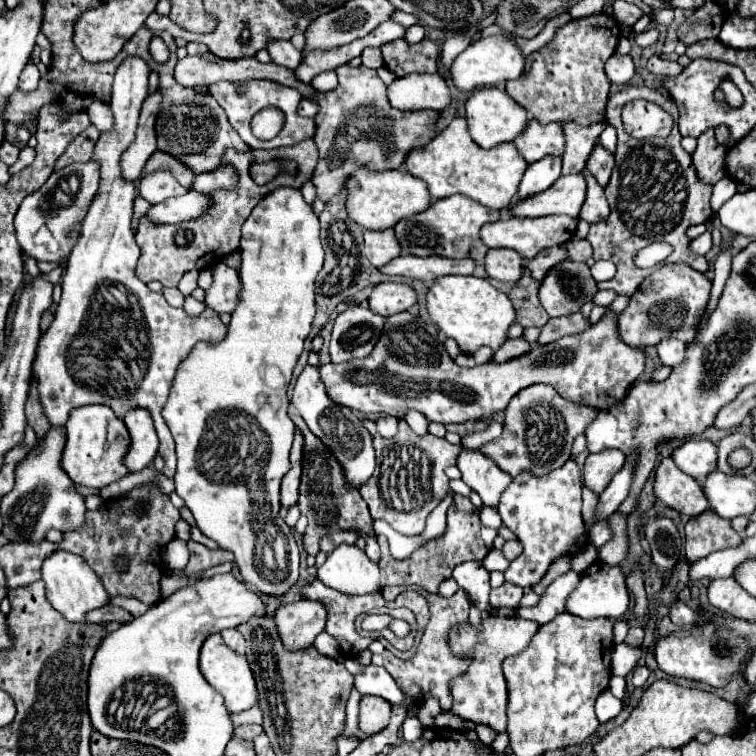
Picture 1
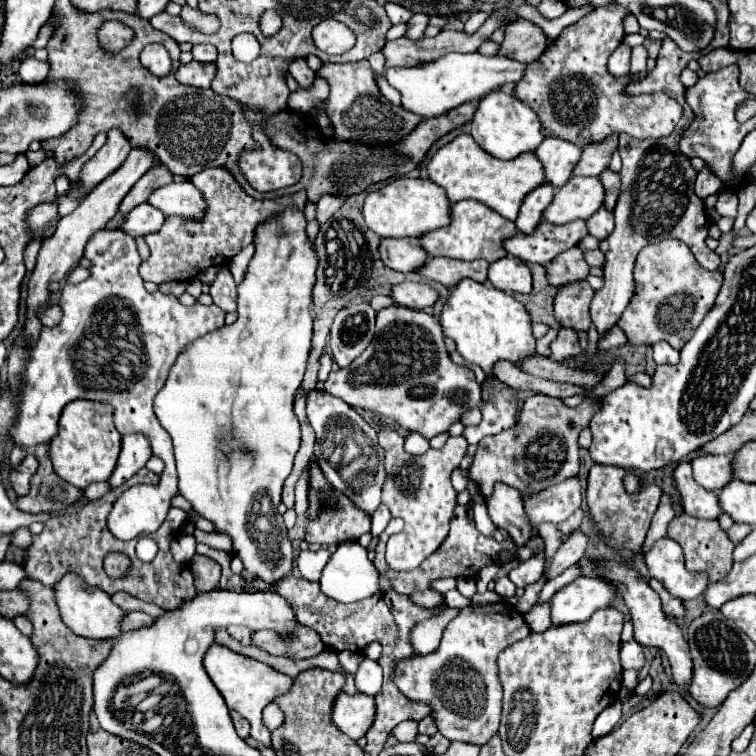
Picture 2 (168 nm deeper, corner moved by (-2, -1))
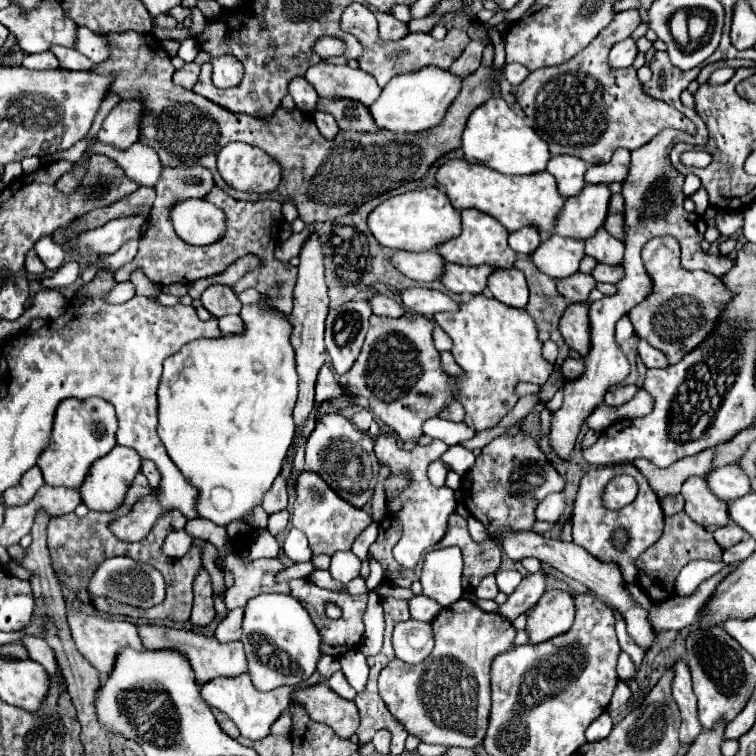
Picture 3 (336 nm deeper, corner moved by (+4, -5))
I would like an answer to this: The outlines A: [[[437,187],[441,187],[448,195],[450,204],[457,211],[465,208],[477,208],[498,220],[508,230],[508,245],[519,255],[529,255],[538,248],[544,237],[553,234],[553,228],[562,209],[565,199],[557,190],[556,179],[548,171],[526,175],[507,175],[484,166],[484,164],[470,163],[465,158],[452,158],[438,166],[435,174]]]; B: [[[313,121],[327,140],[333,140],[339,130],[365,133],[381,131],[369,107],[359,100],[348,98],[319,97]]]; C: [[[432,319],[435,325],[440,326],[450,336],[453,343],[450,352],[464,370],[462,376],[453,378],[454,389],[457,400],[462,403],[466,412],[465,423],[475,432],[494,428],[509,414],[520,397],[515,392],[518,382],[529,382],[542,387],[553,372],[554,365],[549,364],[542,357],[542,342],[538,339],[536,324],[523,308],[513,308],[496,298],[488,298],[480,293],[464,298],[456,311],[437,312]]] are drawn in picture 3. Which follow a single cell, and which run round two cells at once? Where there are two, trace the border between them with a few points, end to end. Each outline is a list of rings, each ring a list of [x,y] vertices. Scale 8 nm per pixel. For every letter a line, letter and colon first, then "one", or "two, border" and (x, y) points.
A: two, border (509, 232), (530, 223), (535, 225), (544, 236)
B: two, border (316, 111), (320, 110), (329, 113), (340, 129)
C: one

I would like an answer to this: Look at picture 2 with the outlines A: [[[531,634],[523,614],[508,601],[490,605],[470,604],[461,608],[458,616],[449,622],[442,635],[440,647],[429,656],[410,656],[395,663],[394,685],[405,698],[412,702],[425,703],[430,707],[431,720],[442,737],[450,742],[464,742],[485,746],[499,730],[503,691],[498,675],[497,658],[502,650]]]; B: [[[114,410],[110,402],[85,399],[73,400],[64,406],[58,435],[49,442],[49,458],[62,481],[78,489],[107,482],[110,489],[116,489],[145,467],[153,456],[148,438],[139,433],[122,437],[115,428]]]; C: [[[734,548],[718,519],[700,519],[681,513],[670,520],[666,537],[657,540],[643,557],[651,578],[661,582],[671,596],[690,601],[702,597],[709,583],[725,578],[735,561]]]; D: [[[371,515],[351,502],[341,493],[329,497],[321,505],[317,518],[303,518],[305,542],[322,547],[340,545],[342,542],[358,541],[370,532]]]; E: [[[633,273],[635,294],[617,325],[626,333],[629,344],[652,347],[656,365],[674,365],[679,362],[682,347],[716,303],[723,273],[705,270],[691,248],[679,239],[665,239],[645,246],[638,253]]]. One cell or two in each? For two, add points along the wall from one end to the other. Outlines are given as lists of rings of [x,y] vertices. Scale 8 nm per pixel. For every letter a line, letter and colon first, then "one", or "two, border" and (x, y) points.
A: one
B: two, border (123, 437), (120, 442), (119, 453), (113, 472), (107, 478), (107, 481)
C: two, border (666, 537), (673, 539), (681, 547), (685, 567), (689, 571), (705, 572), (709, 582)
D: one
E: two, border (651, 346), (660, 340), (664, 340), (679, 351)

